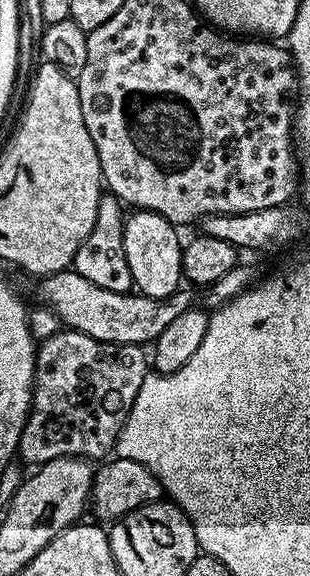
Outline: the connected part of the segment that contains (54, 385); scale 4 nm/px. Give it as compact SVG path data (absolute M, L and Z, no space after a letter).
M59 331L44 341L41 339L36 350L32 410L28 413L18 449L19 459L25 465L39 466L67 456L82 456L89 462L103 461L115 449L116 439L134 406L134 398L138 398L142 382L150 375L149 357L148 360L144 357L145 349L139 344L99 344L81 332Z

